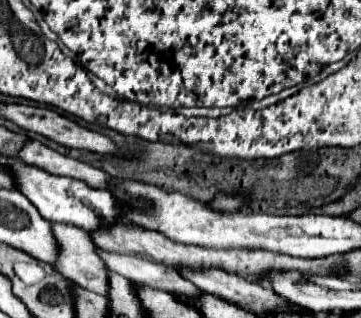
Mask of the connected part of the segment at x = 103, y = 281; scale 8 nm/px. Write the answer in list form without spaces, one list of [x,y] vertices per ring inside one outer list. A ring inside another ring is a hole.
[[[55,226],[55,236],[63,246],[63,254],[53,266],[81,288],[109,296],[109,268],[97,254],[91,234],[75,230],[75,226]]]

